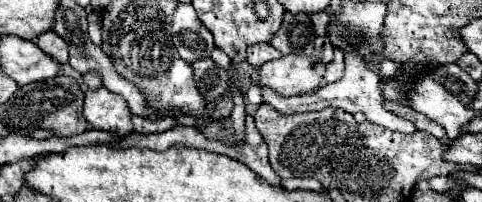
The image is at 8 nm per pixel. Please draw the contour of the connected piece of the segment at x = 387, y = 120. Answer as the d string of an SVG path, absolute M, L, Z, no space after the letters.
M350 51L345 54L345 71L342 75L342 79L338 79L336 83L326 83L322 87L318 87L318 91L312 91L310 95L296 95L292 99L288 97L282 97L270 89L262 89L264 93L264 103L272 105L276 111L282 111L284 115L294 115L294 113L306 113L306 111L320 111L320 109L326 109L326 107L340 107L348 113L356 113L356 111L362 111L366 115L366 119L370 123L376 123L376 125L382 125L390 131L398 131L398 133L416 133L416 127L412 121L406 121L390 111L386 111L382 107L382 87L380 87L380 77L366 65L362 63L360 55L356 51Z

